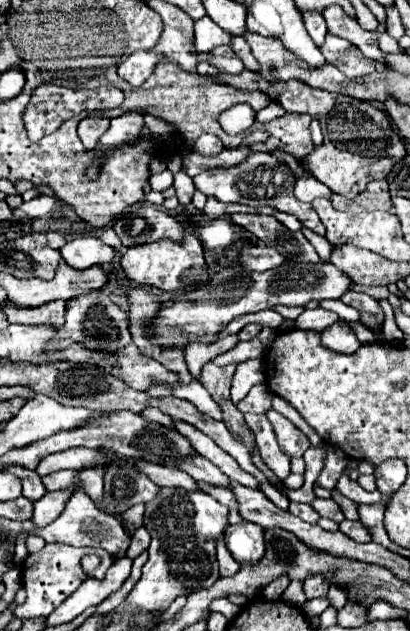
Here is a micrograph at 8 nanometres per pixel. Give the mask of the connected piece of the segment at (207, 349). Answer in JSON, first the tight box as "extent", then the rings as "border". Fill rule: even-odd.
{"extent":[184,336,238,380],"border":[[[226,336],[224,340],[218,340],[214,344],[200,344],[200,342],[188,344],[184,350],[186,350],[186,364],[188,364],[192,378],[198,380],[200,370],[206,362],[210,362],[218,354],[224,354],[226,350],[234,348],[236,344],[238,344],[238,336]]]}

